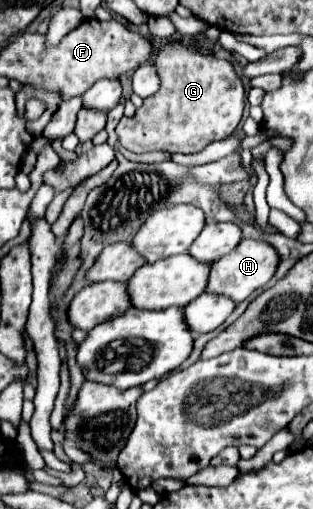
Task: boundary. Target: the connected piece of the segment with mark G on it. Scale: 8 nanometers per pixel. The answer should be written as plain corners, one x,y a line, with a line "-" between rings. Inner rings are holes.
168,40
154,52
160,90
146,98
134,118
122,118
116,134
130,152
182,152
196,154
216,140
232,136
244,114
244,84
234,64
202,52
190,40

